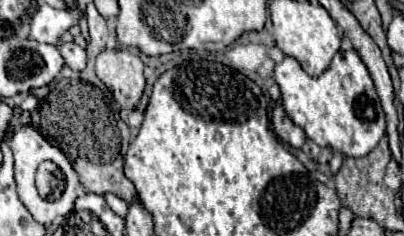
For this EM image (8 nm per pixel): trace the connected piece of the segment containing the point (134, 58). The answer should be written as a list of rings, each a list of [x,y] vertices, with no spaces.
[[[129,49],[103,51],[97,57],[95,71],[121,109],[137,109],[145,89],[143,63],[137,53]]]

